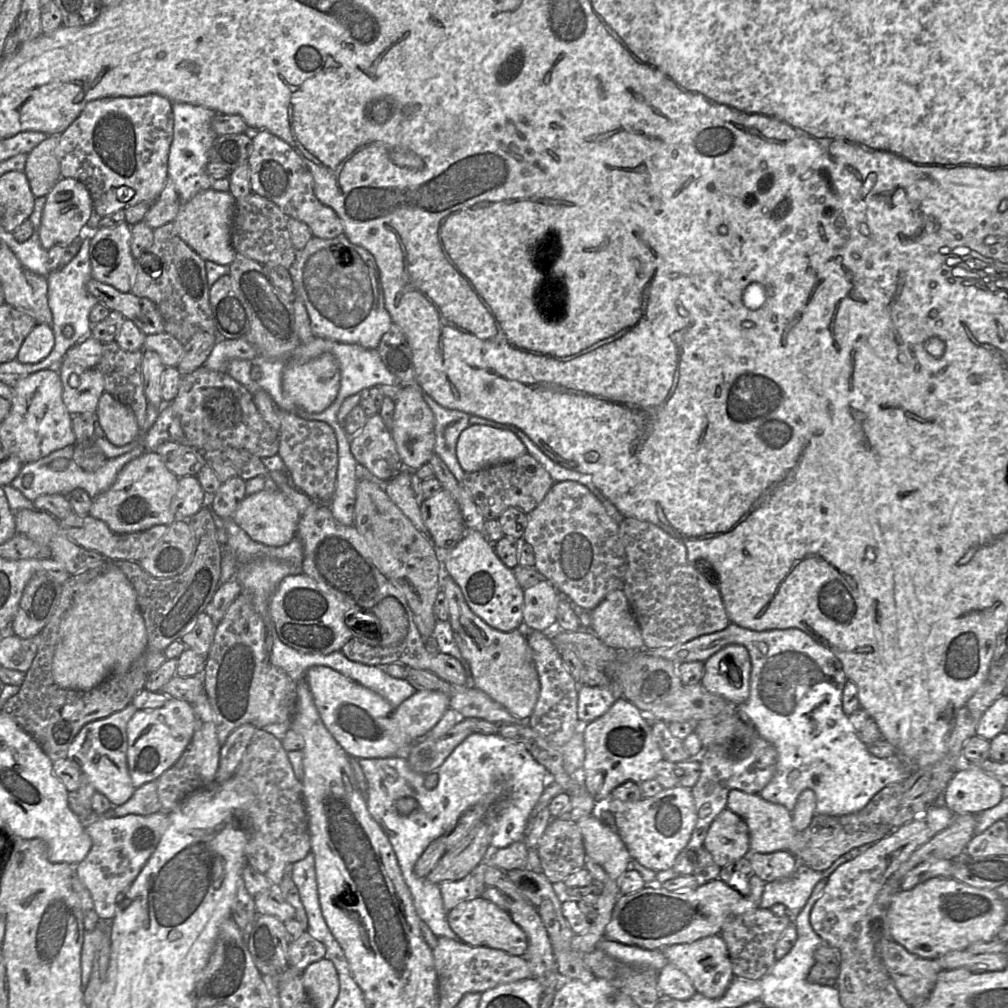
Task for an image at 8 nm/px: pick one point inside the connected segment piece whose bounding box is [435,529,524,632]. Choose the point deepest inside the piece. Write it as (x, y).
(490, 589)

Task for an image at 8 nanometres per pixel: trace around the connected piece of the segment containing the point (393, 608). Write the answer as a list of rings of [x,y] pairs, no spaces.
[[[386,597],[368,612],[372,612],[377,618],[376,636],[380,638],[380,645],[394,646],[405,639],[408,620],[403,606],[396,598]]]

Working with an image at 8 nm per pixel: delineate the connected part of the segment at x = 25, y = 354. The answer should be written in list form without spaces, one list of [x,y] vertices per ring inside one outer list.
[[[38,323],[22,343],[16,360],[35,364],[46,359],[55,346],[55,335],[51,325]]]

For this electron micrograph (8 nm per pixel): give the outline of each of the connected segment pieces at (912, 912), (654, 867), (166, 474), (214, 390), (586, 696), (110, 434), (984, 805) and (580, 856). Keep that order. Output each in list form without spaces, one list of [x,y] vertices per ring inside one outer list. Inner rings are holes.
[[[935,877],[911,890],[900,890],[890,905],[887,922],[893,941],[920,958],[937,959],[952,951],[963,950],[974,943],[996,939],[1000,928],[1007,922],[1006,902],[995,890],[975,888],[953,878]]]
[[[680,785],[663,788],[655,796],[636,802],[623,802],[609,797],[609,810],[614,816],[617,833],[631,858],[655,872],[673,867],[676,857],[686,847],[696,823],[691,789]]]
[[[145,452],[122,469],[109,489],[93,498],[89,516],[105,522],[115,533],[141,532],[159,524],[169,526],[176,520],[173,499],[179,479],[166,467],[161,455]]]
[[[203,365],[191,373],[183,374],[177,396],[166,404],[172,406],[180,419],[185,443],[200,452],[232,447],[248,450],[260,458],[278,454],[279,431],[264,420],[255,404],[254,395],[226,372],[214,371]]]
[[[614,679],[603,687],[579,685],[577,693],[578,719],[585,723],[604,715],[618,699],[623,697],[621,687]]]
[[[106,391],[99,399],[96,415],[106,438],[115,446],[130,444],[141,435],[133,410]]]
[[[966,763],[960,765],[955,771],[952,779],[943,791],[945,806],[956,815],[977,815],[980,812],[996,806],[1003,798],[1002,794],[1003,786],[998,780]]]
[[[552,818],[537,847],[542,874],[557,884],[572,872],[585,868],[585,848],[582,835],[573,821]]]

